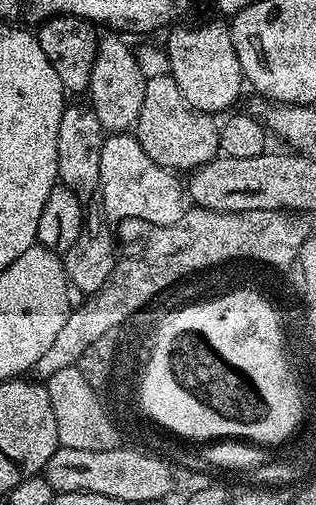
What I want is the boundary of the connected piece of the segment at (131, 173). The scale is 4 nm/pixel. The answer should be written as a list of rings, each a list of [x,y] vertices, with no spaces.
[[[129,132],[106,135],[103,142],[103,154],[99,154],[99,178],[106,217],[114,221],[115,219],[142,220],[143,225],[160,230],[182,223],[187,211],[187,204],[183,199],[182,181],[180,184],[177,181],[180,179],[174,173],[151,159],[147,150],[139,146],[136,135]]]

